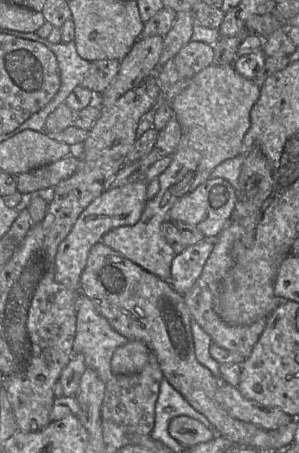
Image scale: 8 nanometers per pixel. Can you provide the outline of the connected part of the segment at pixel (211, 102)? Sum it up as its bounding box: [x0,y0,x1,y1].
[102,64,260,281]

